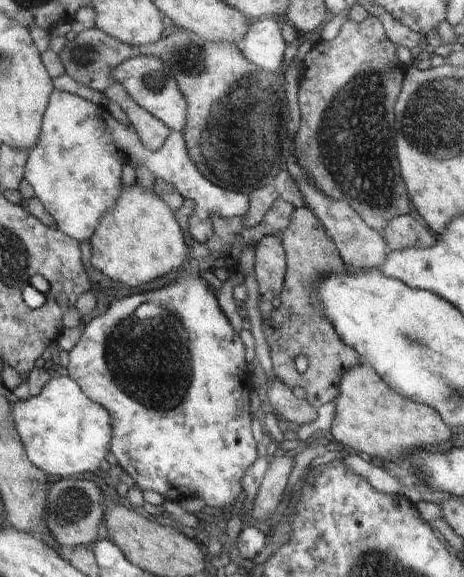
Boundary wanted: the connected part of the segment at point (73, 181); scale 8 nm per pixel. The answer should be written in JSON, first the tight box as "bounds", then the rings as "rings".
{"bounds":[24,91,249,241],"rings":[[[54,91],[48,101],[47,111],[44,112],[43,131],[40,132],[39,143],[30,151],[24,178],[33,187],[35,197],[41,201],[41,205],[51,213],[55,227],[62,229],[77,241],[91,240],[100,225],[101,217],[120,199],[120,193],[123,191],[121,173],[125,165],[147,169],[155,180],[163,179],[171,183],[184,199],[193,200],[196,208],[208,213],[213,212],[221,217],[232,218],[244,216],[249,209],[247,195],[213,185],[213,182],[197,169],[196,162],[191,161],[187,153],[187,145],[180,132],[171,131],[164,147],[159,151],[153,151],[140,140],[133,125],[123,125],[121,121],[117,121],[106,106],[97,105],[97,102],[89,101],[77,94]]]}

